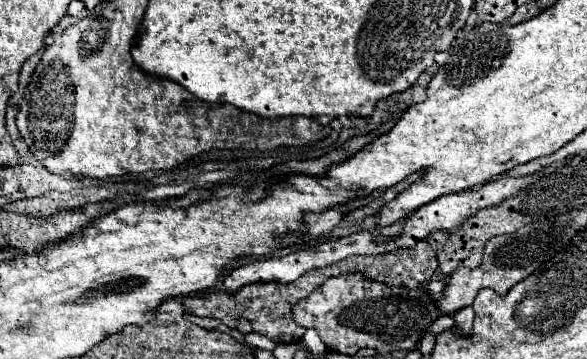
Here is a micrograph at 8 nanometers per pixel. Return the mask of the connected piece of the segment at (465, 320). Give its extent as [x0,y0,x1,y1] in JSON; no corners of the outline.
[453,307,473,333]

